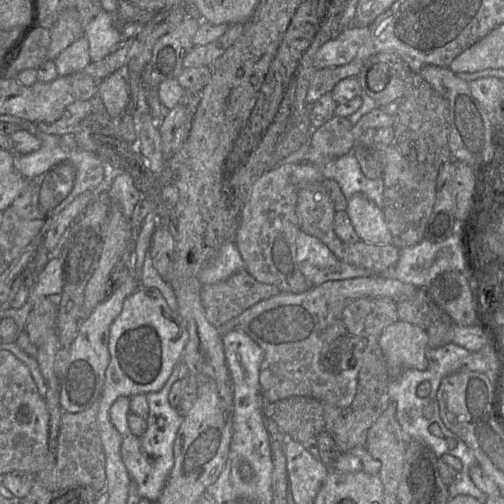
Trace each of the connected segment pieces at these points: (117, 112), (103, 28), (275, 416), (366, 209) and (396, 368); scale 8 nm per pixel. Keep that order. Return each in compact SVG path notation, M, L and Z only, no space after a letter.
M125 70L114 72L104 78L99 86L98 95L111 118L121 117L130 102L130 88Z
M101 10L85 27L84 36L89 42L91 61L97 62L122 43L121 23L112 14Z
M293 396L266 403L264 414L273 419L288 438L299 442L316 437L324 430L324 406L315 398Z
M364 194L351 196L346 211L360 240L370 244L392 244L383 209Z
M397 320L387 326L377 339L386 360L389 379L397 379L406 369L427 368L427 331L417 325Z

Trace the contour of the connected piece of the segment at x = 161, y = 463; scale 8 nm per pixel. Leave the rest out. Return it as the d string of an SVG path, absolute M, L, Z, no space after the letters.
M179 362L173 369L165 385L157 392L146 394L149 405L149 415L146 419L147 429L143 436L136 436L128 425L130 398L121 396L110 407L109 415L112 424L122 436L121 456L132 481L136 482L139 496L147 498L152 503L161 496L163 488L174 466L174 441L178 429L184 419L169 402L169 392L172 385L186 375L186 366Z

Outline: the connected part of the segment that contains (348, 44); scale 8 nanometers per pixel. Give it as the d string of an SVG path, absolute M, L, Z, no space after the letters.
M369 26L346 27L331 41L325 43L314 57L317 70L338 67L351 62L369 35Z

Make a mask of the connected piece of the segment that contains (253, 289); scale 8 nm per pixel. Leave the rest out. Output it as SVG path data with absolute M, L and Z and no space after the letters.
M243 269L222 282L202 286L201 300L207 319L218 328L258 302L279 293L276 286L257 281Z

